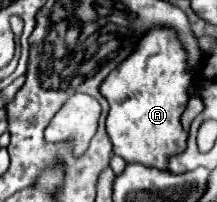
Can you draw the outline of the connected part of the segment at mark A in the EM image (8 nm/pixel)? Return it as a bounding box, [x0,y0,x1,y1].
[100,28,194,170]

